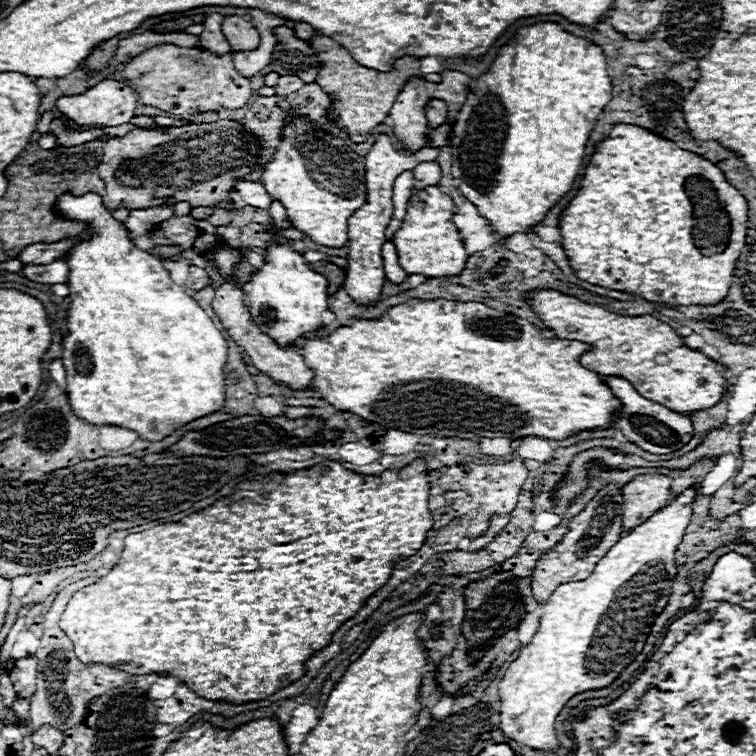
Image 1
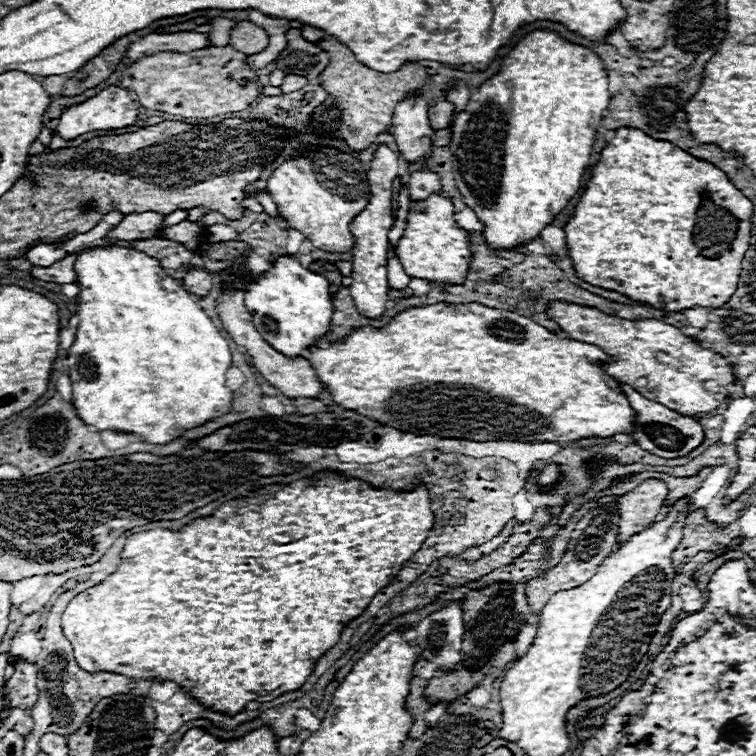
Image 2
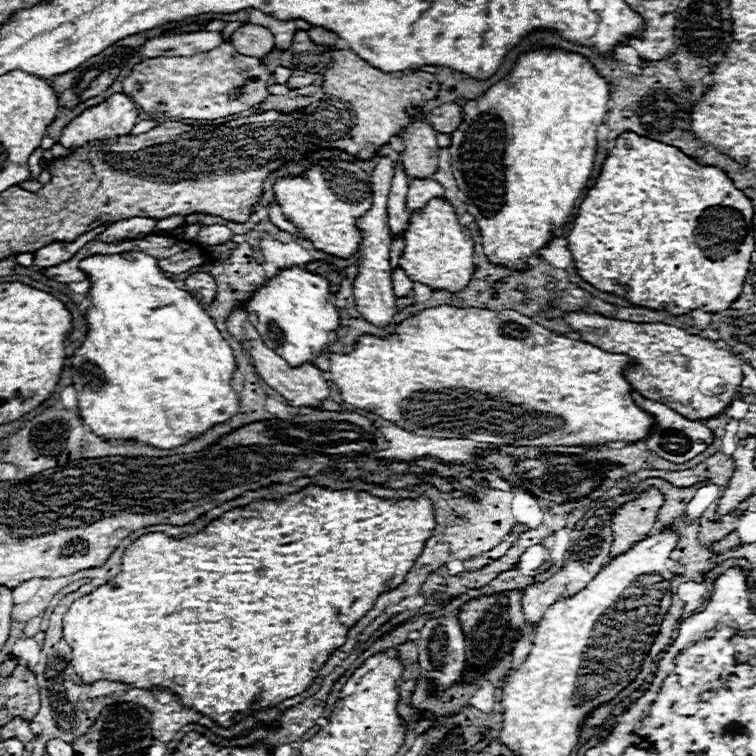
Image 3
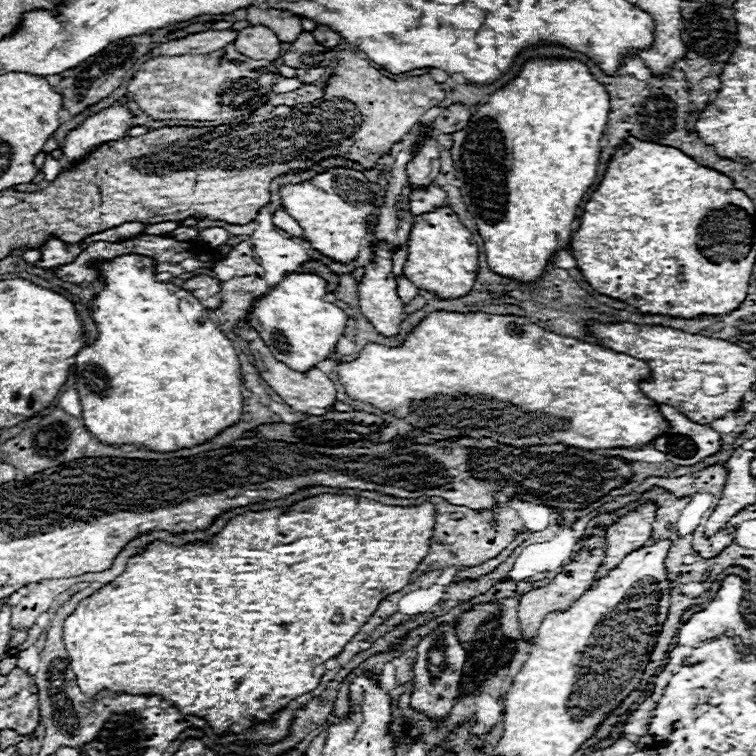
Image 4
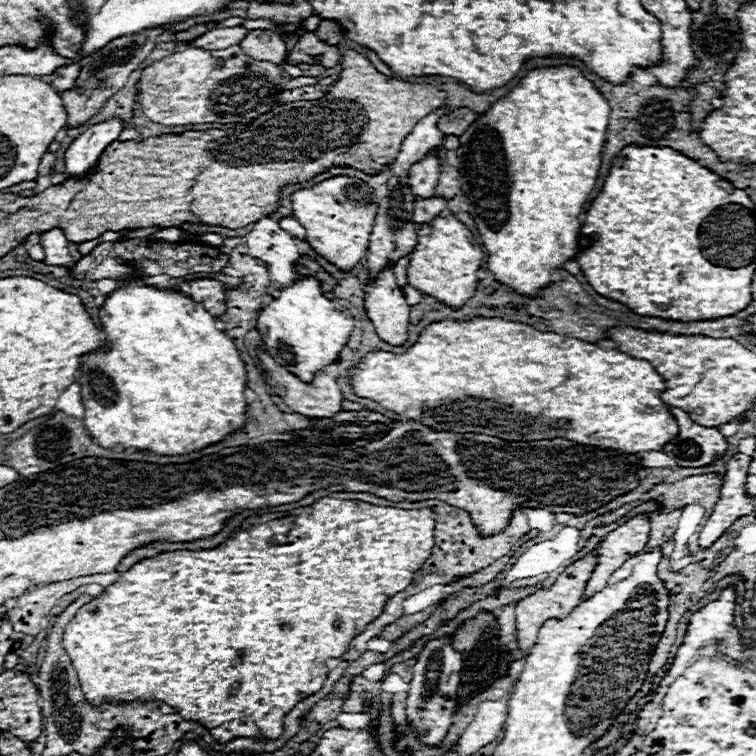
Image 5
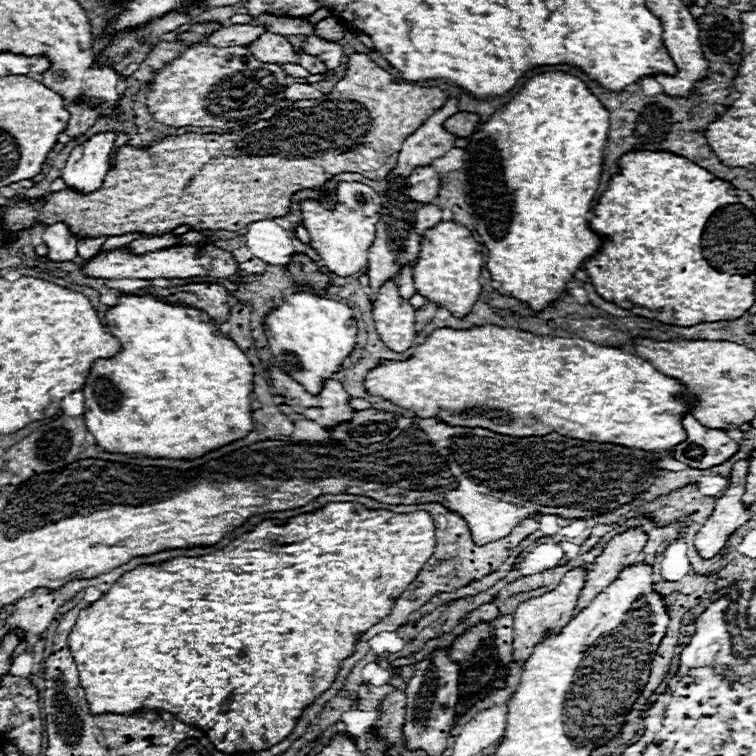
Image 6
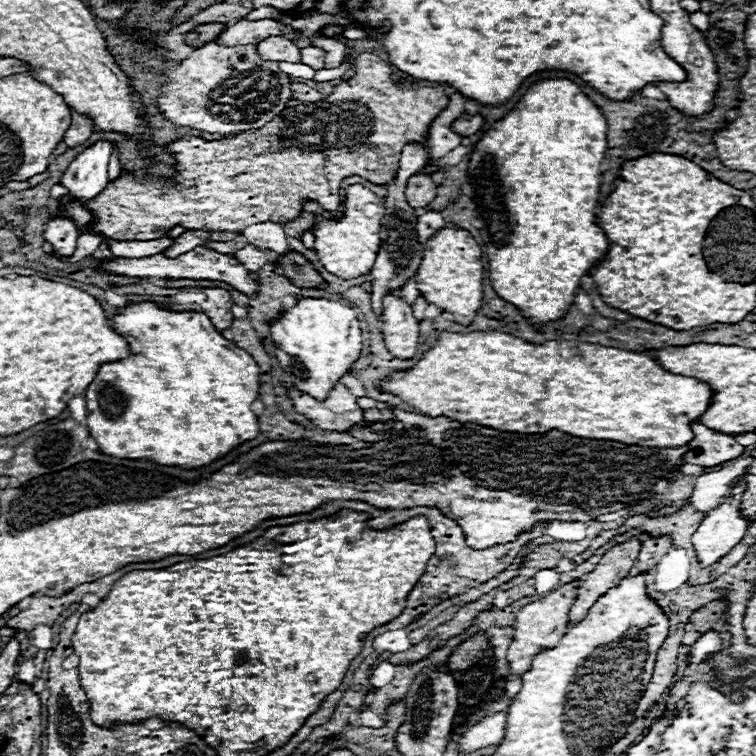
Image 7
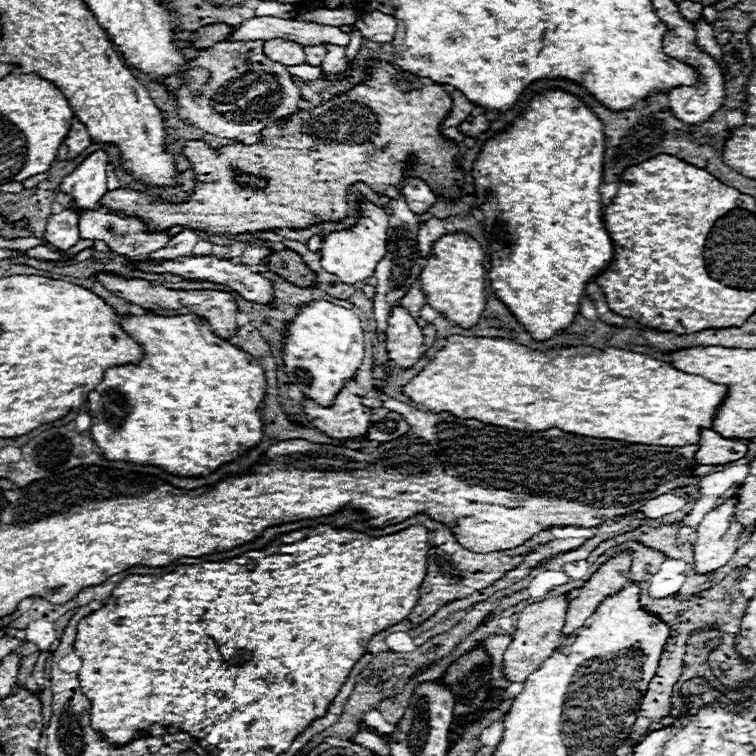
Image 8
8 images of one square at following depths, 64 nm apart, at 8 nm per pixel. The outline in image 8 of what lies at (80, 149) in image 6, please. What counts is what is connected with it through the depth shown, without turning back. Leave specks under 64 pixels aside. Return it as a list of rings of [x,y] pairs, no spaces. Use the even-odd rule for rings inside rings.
[[[96,150],[86,156],[68,176],[64,176],[60,190],[70,194],[80,208],[98,210],[100,198],[106,188],[106,166],[108,154],[104,150]]]

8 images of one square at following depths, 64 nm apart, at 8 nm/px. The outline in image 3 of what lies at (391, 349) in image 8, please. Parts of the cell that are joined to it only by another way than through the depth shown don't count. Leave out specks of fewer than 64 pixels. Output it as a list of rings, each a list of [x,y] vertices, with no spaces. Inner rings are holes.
[[[382,156],[374,168],[374,172],[370,174],[370,184],[372,184],[372,210],[368,210],[364,216],[360,216],[360,220],[356,222],[362,234],[362,242],[360,242],[360,250],[358,254],[364,256],[362,260],[358,260],[358,276],[352,282],[352,290],[354,290],[354,300],[356,300],[356,310],[362,314],[364,320],[378,324],[378,326],[386,326],[390,324],[392,316],[396,314],[396,296],[392,290],[392,266],[390,266],[390,228],[388,228],[388,212],[386,212],[386,202],[388,202],[388,192],[390,192],[390,182],[394,178],[394,170],[396,170],[396,162],[388,156]]]

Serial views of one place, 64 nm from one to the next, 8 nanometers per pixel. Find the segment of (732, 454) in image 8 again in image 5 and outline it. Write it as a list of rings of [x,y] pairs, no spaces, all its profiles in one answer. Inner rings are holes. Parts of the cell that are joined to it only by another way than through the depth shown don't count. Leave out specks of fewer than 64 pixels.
[[[670,406],[668,412],[672,412],[672,416],[676,416],[680,436],[676,436],[676,440],[664,444],[662,452],[666,452],[670,458],[674,458],[678,466],[688,466],[688,468],[706,466],[728,450],[726,438],[716,428],[708,428],[708,426],[700,426],[700,424],[692,422],[690,416],[680,408]]]

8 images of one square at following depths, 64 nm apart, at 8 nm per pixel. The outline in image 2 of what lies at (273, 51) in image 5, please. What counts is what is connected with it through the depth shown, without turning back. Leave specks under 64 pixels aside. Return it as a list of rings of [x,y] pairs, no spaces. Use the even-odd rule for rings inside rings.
[[[240,20],[230,30],[230,46],[240,50],[242,54],[258,54],[268,46],[268,36],[256,24],[248,20]]]

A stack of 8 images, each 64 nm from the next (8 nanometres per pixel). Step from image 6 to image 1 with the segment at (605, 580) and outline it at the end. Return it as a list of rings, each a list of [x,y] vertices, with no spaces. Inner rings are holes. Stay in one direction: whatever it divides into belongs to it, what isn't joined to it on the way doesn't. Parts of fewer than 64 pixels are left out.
[[[640,474],[622,488],[622,498],[622,522],[624,528],[632,530],[674,498],[672,478],[664,474]]]

